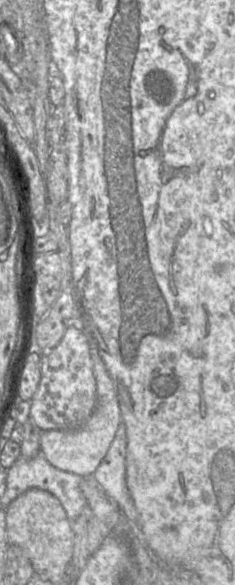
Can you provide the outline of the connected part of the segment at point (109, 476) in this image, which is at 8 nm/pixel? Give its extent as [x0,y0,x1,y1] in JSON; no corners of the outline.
[92,421,137,522]

